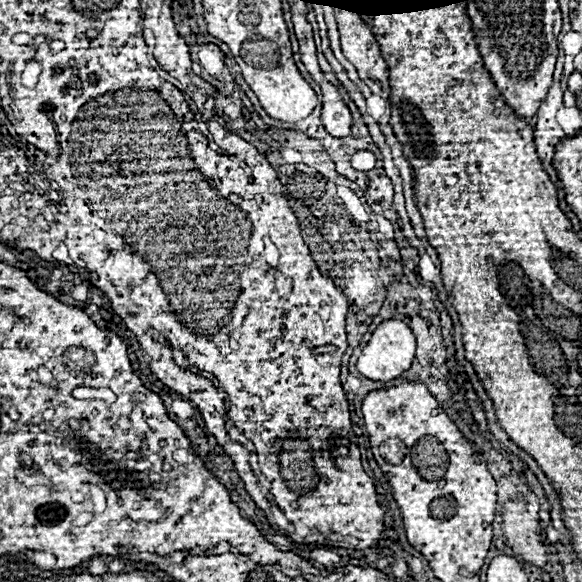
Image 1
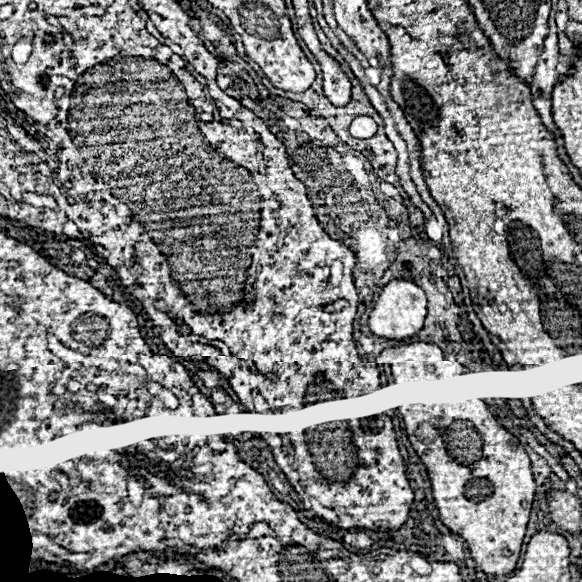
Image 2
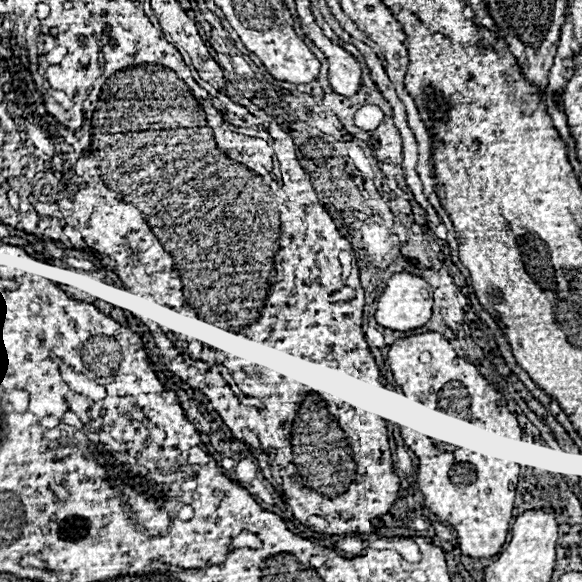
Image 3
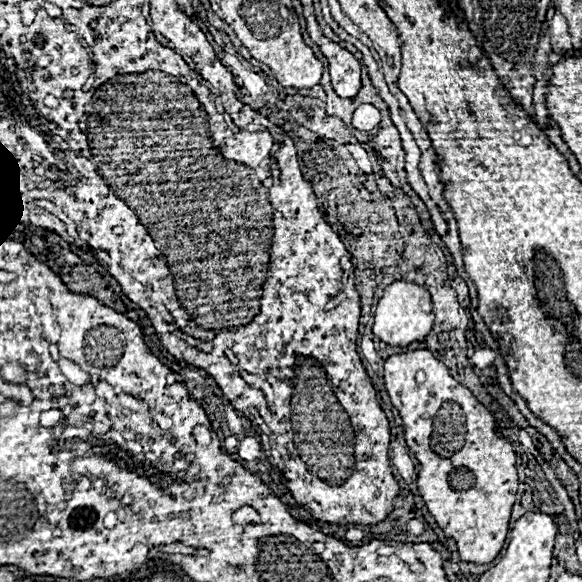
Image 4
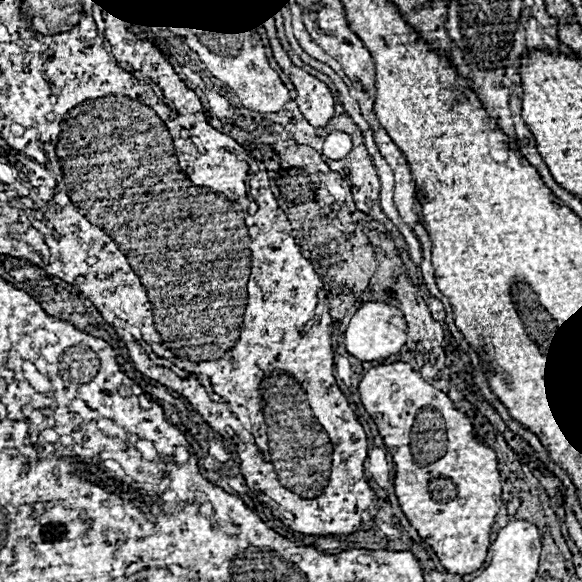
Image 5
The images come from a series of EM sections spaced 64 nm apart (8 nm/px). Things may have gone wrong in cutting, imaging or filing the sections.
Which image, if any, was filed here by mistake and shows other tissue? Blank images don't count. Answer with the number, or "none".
none

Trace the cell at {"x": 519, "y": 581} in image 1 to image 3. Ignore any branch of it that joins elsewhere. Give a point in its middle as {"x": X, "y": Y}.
{"x": 527, "y": 566}

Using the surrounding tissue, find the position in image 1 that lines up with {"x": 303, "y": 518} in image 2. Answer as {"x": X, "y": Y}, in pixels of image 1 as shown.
{"x": 266, "y": 535}

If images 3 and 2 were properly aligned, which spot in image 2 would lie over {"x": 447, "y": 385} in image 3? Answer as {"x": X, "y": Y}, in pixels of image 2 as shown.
{"x": 455, "y": 420}

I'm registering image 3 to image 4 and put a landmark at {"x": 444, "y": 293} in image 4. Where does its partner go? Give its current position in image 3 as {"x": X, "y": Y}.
{"x": 441, "y": 282}

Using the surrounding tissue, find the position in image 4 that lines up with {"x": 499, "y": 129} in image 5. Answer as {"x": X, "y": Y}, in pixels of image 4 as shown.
{"x": 522, "y": 116}

